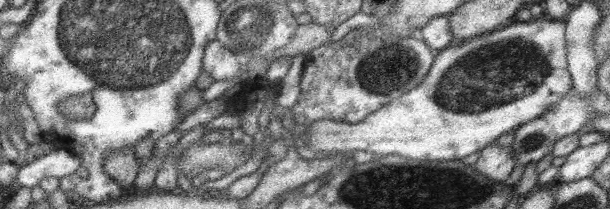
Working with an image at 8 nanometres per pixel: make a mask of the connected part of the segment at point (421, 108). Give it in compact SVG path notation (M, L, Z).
M542 16L533 17L528 22L512 20L510 24L491 32L454 41L436 51L429 70L415 88L356 123L316 120L307 128L308 137L303 142L319 152L365 150L374 157L397 155L411 160L461 160L468 154L479 152L505 131L536 119L571 88L570 74L566 69L565 21L565 17L553 21Z

